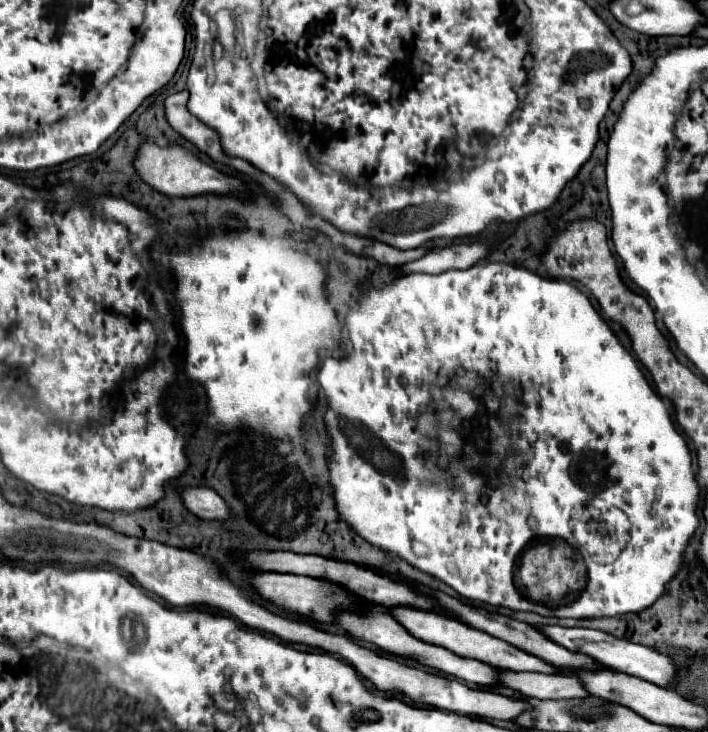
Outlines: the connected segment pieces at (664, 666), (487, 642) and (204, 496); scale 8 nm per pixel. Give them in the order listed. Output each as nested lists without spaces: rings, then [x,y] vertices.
[[[538,625],[542,629],[542,633],[546,633],[546,637],[550,637],[554,643],[562,645],[564,649],[572,649],[574,653],[586,653],[588,657],[594,657],[594,661],[598,661],[602,667],[606,669],[614,669],[614,671],[622,671],[634,677],[640,677],[644,681],[656,683],[660,687],[666,687],[672,683],[674,679],[674,663],[670,657],[644,647],[644,645],[636,645],[630,643],[626,639],[618,639],[614,635],[608,635],[604,631],[596,631],[596,629],[580,629],[580,627],[560,627],[560,625]]]
[[[406,605],[406,609],[390,609],[392,617],[402,623],[414,637],[418,637],[420,641],[432,643],[432,645],[442,645],[446,649],[450,649],[452,653],[460,655],[460,657],[470,657],[470,659],[478,659],[482,663],[494,665],[494,667],[504,667],[504,669],[512,669],[512,671],[536,671],[536,673],[556,673],[556,669],[552,665],[548,665],[546,661],[514,647],[508,645],[506,641],[500,641],[496,637],[490,637],[488,633],[482,633],[458,619],[446,617],[442,613],[430,613],[430,609],[410,609],[410,605]]]
[[[182,487],[180,489],[184,507],[200,519],[226,519],[230,509],[224,499],[210,487]]]

